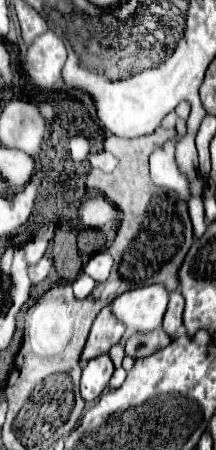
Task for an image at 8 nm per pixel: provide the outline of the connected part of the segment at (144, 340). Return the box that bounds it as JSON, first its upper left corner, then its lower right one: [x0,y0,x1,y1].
[125,328,171,358]

